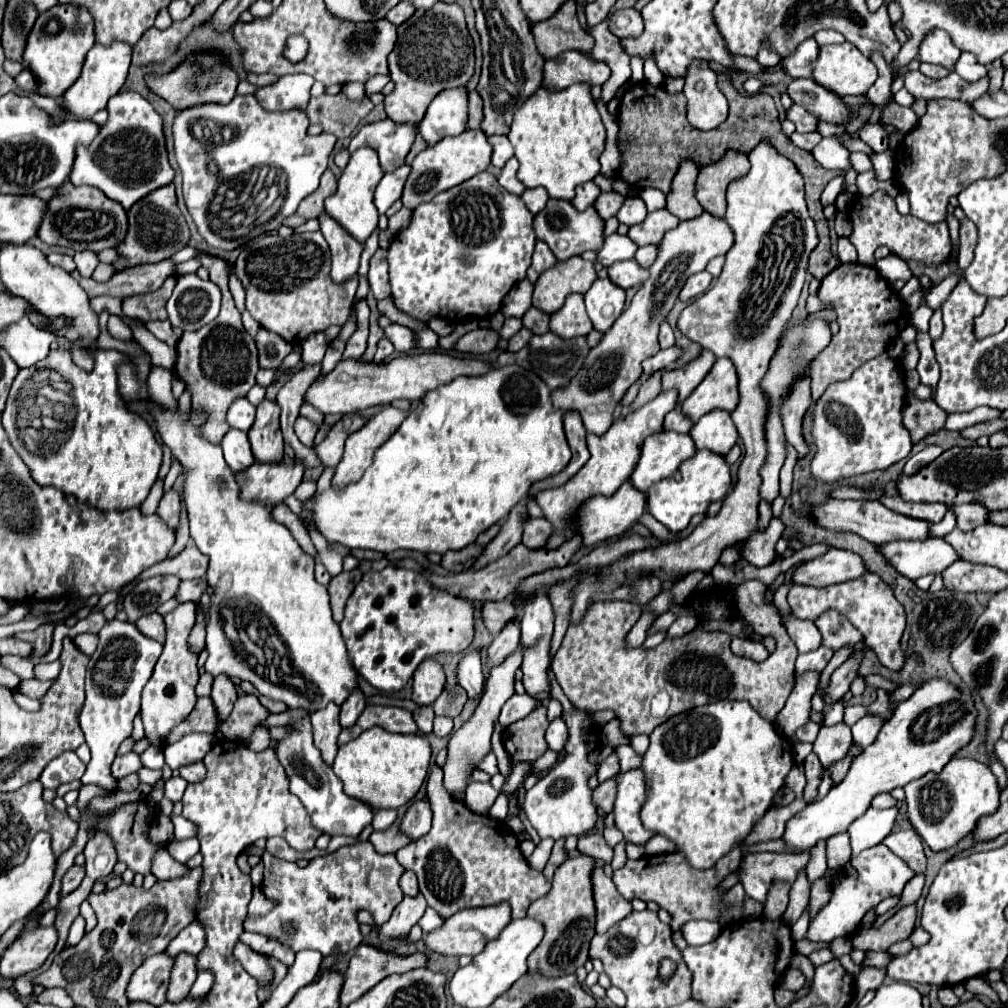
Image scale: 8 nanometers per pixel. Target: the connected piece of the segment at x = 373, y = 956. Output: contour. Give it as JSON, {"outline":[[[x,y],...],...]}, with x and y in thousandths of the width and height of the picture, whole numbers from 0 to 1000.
{"outline":[[[355,938],[341,966],[337,996],[345,998],[387,966],[399,966],[409,960],[421,960],[423,956],[425,956],[423,944],[399,948],[383,946],[379,940],[373,938]]]}

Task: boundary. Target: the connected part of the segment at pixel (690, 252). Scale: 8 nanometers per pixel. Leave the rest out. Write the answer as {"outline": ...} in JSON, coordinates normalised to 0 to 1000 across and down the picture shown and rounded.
{"outline":[[[700,208],[692,216],[679,218],[671,226],[663,228],[655,240],[653,258],[643,266],[643,278],[631,290],[627,302],[599,331],[597,339],[585,347],[577,369],[573,369],[571,377],[567,377],[565,385],[550,387],[550,403],[558,407],[573,407],[581,429],[589,429],[593,433],[599,431],[609,419],[611,403],[617,399],[621,387],[635,375],[637,359],[655,347],[653,321],[661,317],[679,280],[685,276],[685,272],[698,268],[706,256],[720,252],[726,242],[728,230],[720,218],[710,216]]]}

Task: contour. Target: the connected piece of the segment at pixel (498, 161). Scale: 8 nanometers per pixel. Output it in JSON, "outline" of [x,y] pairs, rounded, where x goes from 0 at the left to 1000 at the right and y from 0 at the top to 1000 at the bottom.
{"outline":[[[484,135],[486,143],[490,145],[490,153],[488,153],[488,163],[498,167],[502,163],[502,159],[506,159],[510,155],[510,145],[506,143],[504,135]]]}

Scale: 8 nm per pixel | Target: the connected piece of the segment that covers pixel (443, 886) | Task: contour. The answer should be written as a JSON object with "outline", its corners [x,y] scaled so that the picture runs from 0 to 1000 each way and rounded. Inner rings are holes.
{"outline":[[[435,758],[429,760],[423,780],[431,806],[429,823],[397,841],[393,851],[403,863],[413,865],[425,899],[438,911],[446,911],[460,901],[504,895],[508,899],[508,911],[520,911],[524,899],[544,887],[546,877],[538,865],[526,861],[510,825],[498,813],[472,808],[448,792],[438,780],[438,762]]]}

